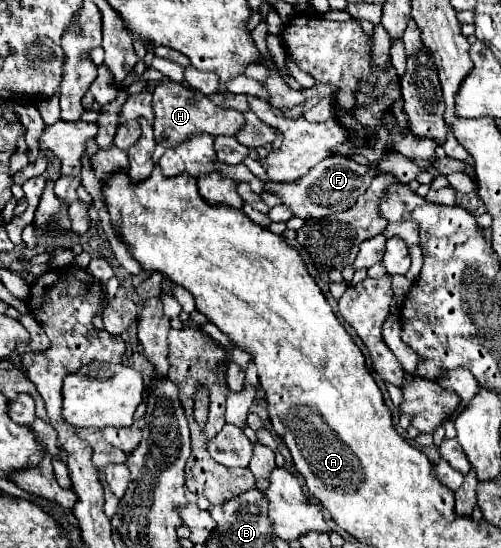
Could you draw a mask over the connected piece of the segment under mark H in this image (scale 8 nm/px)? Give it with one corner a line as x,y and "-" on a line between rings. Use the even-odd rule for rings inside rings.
164,79
156,85
154,89
154,139
158,145
162,147
174,147
180,145
182,141
188,141
190,137
198,135
198,133
208,133
212,137
236,137
238,129
242,129
244,123
244,115
232,109
220,109
216,107
206,95
186,89
180,83
174,83
170,79

